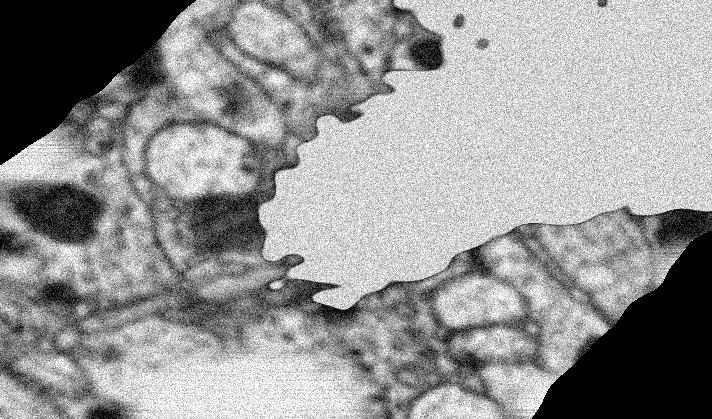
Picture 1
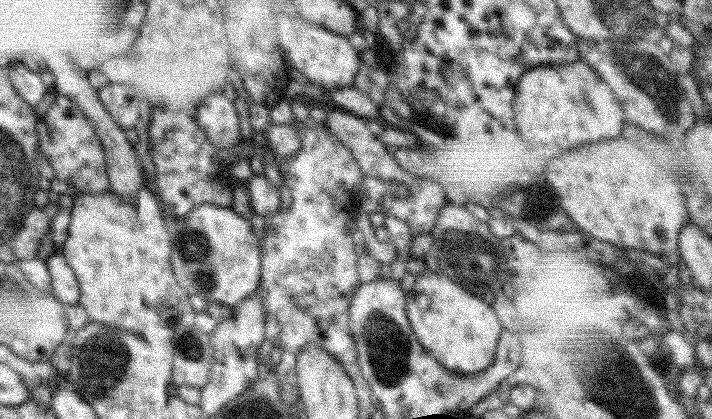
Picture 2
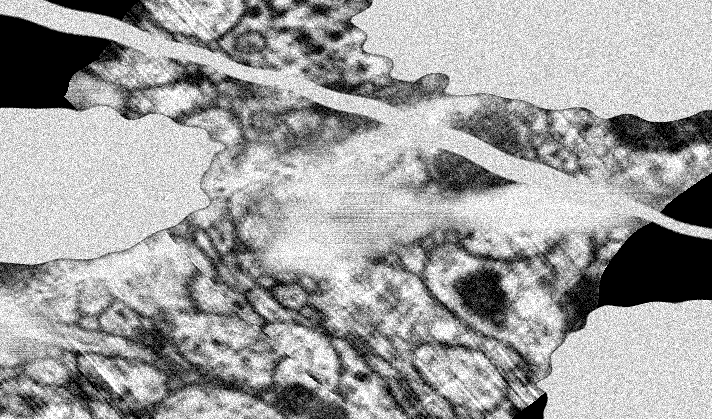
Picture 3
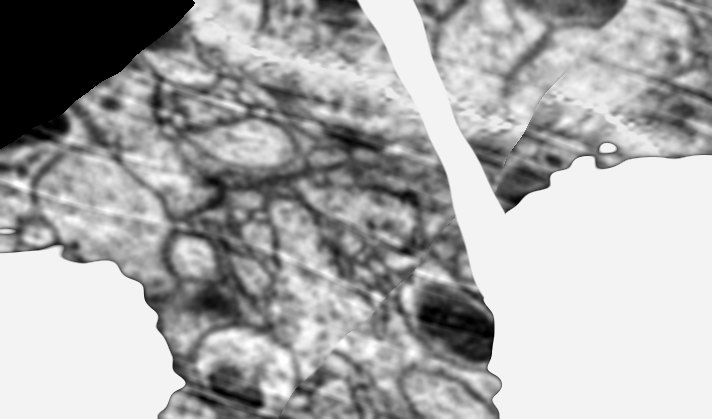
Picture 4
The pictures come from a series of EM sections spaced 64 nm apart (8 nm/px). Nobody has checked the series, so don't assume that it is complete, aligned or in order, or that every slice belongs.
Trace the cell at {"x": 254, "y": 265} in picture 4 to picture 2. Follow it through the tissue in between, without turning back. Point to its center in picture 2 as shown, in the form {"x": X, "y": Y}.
{"x": 266, "y": 200}

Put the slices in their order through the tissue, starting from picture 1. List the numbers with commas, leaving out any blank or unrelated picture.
1, 3, 2, 4

